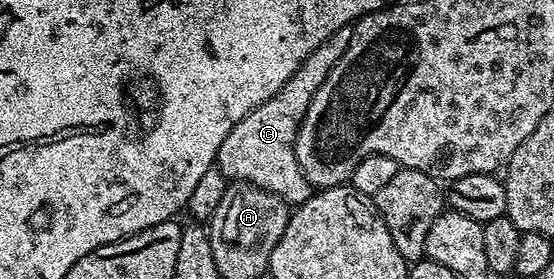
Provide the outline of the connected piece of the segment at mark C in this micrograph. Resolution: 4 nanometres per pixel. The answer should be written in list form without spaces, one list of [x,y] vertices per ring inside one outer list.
[[[353,25],[340,27],[340,31],[332,31],[300,67],[296,67],[296,75],[272,95],[260,107],[256,107],[247,117],[240,119],[232,131],[220,143],[220,151],[216,162],[217,169],[231,182],[247,181],[269,193],[275,193],[280,200],[291,207],[303,205],[312,192],[308,179],[304,179],[302,169],[294,154],[296,135],[300,131],[300,123],[320,87],[324,87],[324,79],[340,63],[344,51],[348,51],[348,43],[352,43]]]

